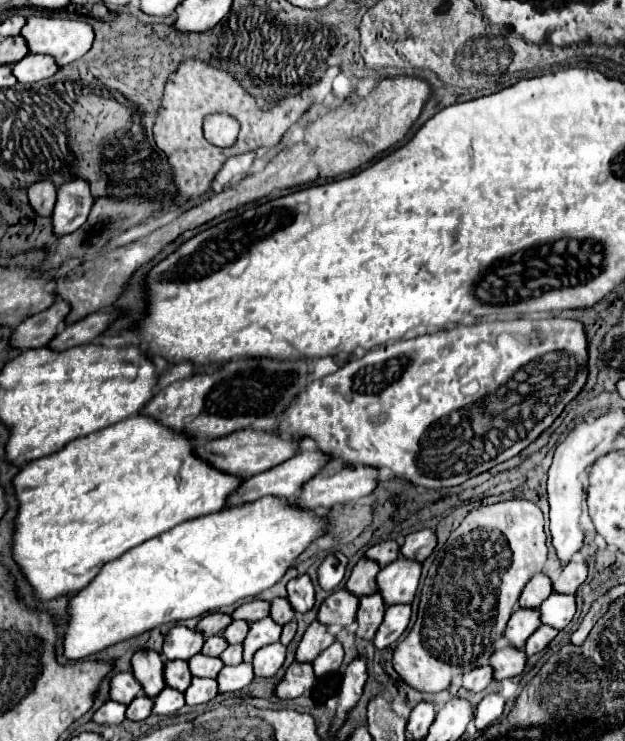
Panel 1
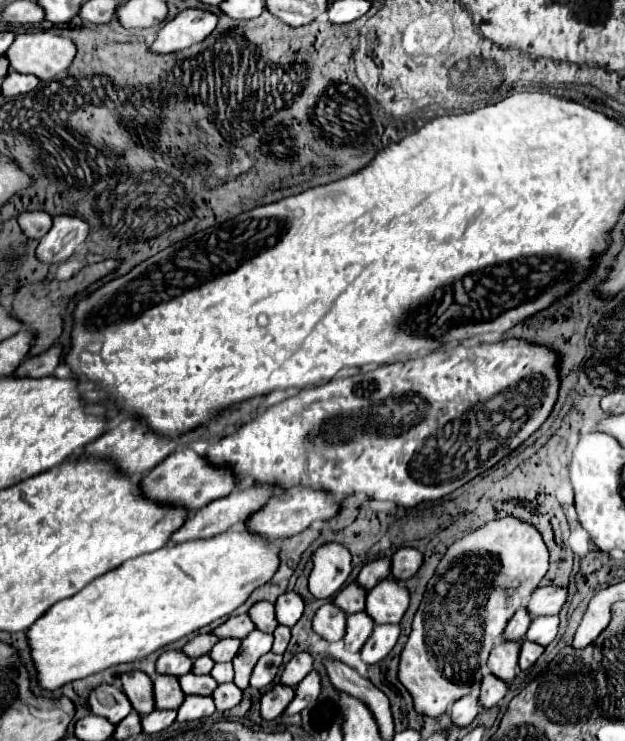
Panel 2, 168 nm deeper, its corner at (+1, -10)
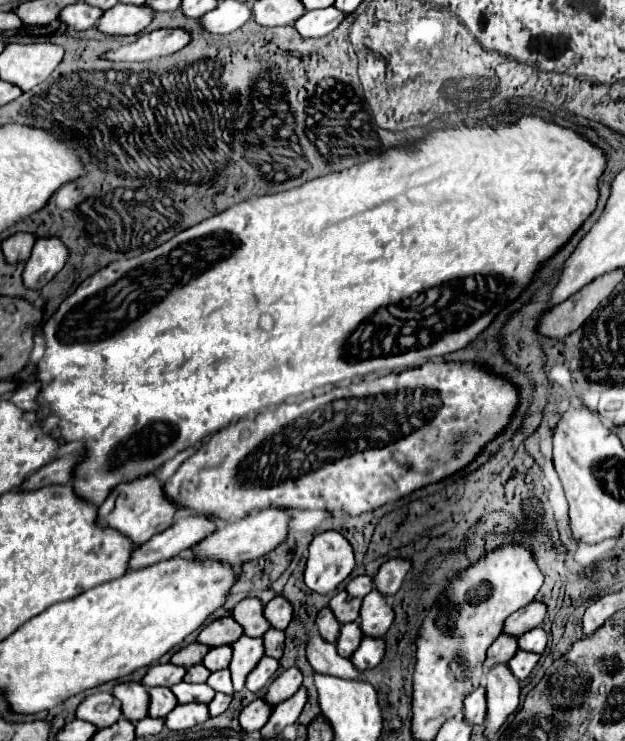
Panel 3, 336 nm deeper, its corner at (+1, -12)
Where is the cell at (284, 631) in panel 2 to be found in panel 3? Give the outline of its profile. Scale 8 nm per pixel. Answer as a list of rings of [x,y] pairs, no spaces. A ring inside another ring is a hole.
[[[269,628],[265,632],[263,640],[265,640],[265,654],[279,660],[281,654],[283,654],[283,648],[285,648],[285,632],[275,630],[275,628]]]

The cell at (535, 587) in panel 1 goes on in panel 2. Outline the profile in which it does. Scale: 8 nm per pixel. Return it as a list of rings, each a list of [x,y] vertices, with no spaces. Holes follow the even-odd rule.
[[[519,608],[515,612],[515,616],[509,620],[505,632],[503,632],[503,638],[509,640],[509,642],[519,642],[525,638],[525,632],[529,628],[529,622],[531,622],[531,616],[525,608]]]

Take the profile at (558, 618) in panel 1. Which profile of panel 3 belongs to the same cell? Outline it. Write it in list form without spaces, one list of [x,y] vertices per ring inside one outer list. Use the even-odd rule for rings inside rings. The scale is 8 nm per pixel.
[[[541,626],[519,636],[519,648],[527,650],[527,652],[539,652],[541,654],[545,650],[545,646],[547,646],[547,632]]]

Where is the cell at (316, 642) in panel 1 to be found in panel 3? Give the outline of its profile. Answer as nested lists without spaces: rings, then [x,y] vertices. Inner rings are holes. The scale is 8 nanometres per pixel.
[[[291,666],[289,670],[285,670],[283,674],[279,674],[279,676],[273,680],[273,684],[271,684],[269,690],[267,690],[265,700],[267,700],[269,704],[279,704],[279,702],[283,702],[283,700],[287,700],[289,696],[293,696],[293,694],[299,690],[301,682],[303,682],[301,670],[299,670],[297,666]]]

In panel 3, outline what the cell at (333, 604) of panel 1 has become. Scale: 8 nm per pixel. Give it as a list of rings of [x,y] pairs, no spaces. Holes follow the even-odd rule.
[[[329,608],[319,610],[315,624],[317,624],[317,630],[319,630],[319,634],[321,634],[323,640],[329,640],[331,644],[337,642],[337,634],[339,634],[341,624],[337,622],[337,618],[333,616],[333,612]]]

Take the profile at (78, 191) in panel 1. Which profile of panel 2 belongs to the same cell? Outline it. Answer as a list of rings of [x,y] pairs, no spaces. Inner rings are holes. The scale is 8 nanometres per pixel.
[[[57,216],[53,228],[39,240],[35,250],[37,260],[43,264],[61,264],[73,256],[73,252],[85,242],[89,226],[81,218]]]

